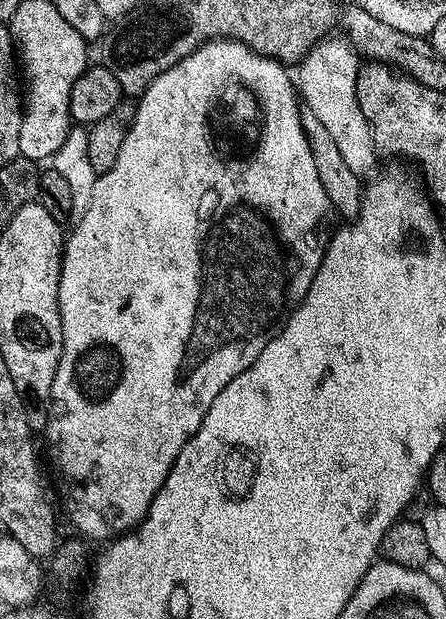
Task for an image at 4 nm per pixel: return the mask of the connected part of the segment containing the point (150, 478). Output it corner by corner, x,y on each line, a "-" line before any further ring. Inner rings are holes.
221,40
199,46
193,54
174,64
174,68
159,74
135,103
132,125
128,127
126,140
122,140
114,168
97,177
90,200
83,207
80,223
67,235
58,288
64,347
58,360
58,372
54,372
50,399
52,415
42,434
48,437
48,454
68,485
68,518
85,539
111,540
139,526
148,515
150,504
163,486
178,452
182,452
194,432
198,432
218,392
258,360
262,348
266,348
269,338
276,333
278,323
287,319
306,296
322,264
326,249
323,226
330,215
330,207
302,128
302,102
288,70
285,63
256,54
241,42
-
276,222
292,222
292,226
276,226

